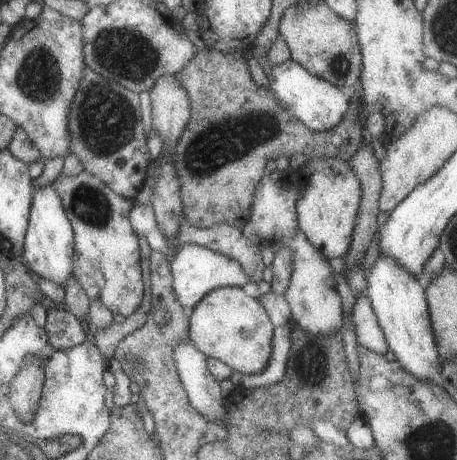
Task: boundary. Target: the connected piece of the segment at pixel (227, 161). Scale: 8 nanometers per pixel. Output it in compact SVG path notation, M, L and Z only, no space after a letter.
M202 48L175 74L181 87L187 91L190 116L173 151L173 171L179 181L184 217L189 225L197 229L218 223L238 227L246 224L250 216L253 191L265 173L264 167L269 159L275 160L280 155L289 158L293 153L301 153L308 160L339 157L341 161L348 162L362 145L359 113L353 103L349 102L349 109L337 127L322 132L311 131L295 119L268 88L258 86L253 81L246 60L241 53L224 54Z

